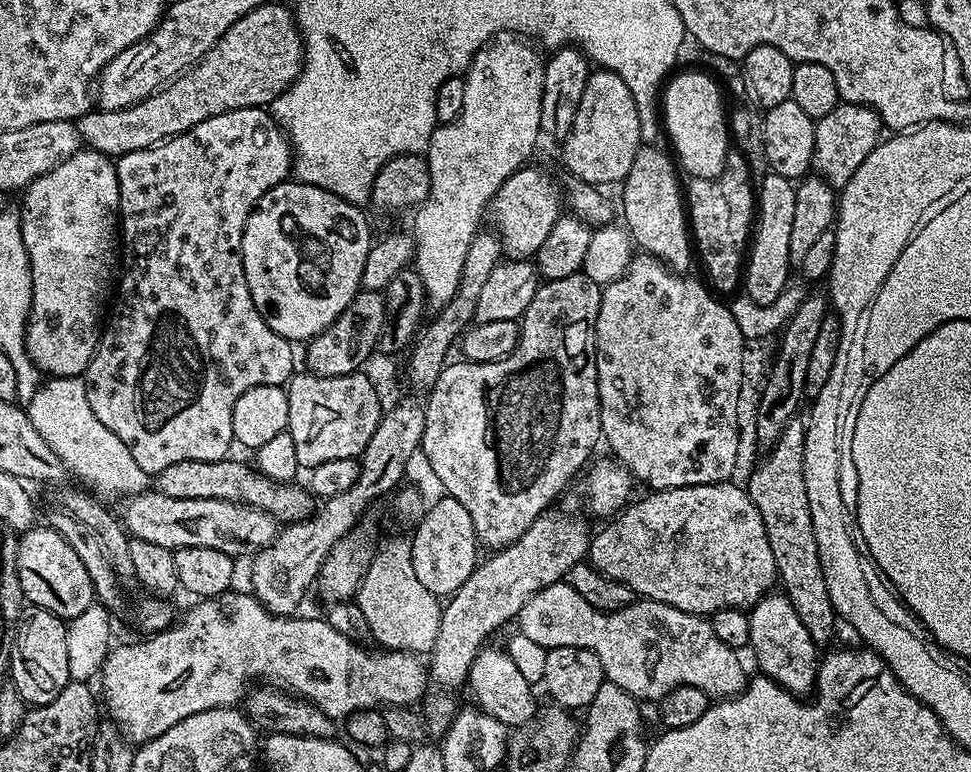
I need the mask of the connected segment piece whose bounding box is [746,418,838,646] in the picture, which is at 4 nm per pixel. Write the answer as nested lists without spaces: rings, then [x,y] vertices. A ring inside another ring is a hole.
[[[801,419],[787,424],[782,437],[753,470],[746,483],[746,491],[762,515],[770,550],[774,555],[779,587],[790,598],[798,619],[802,621],[802,626],[806,626],[812,641],[824,646],[836,632],[838,617],[830,602],[830,593],[826,591],[826,578],[822,578],[818,546],[810,519],[804,478],[805,430],[805,423]]]

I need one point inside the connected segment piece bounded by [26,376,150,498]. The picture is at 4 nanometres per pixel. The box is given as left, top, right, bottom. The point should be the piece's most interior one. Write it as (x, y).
(60, 411)

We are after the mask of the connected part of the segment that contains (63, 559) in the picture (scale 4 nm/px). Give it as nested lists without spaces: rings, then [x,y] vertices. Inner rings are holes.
[[[33,526],[19,537],[18,578],[24,599],[31,607],[50,610],[65,622],[82,614],[94,602],[90,574],[86,574],[82,558],[74,554],[74,546],[62,534],[47,526]]]

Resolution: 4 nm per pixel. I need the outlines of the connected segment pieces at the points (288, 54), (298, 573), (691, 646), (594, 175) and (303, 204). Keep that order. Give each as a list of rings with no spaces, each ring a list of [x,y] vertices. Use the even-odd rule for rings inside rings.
[[[266,2],[254,10],[250,10],[222,38],[218,38],[216,45],[209,50],[208,55],[197,64],[193,64],[187,72],[176,77],[175,80],[164,85],[153,96],[147,96],[142,102],[131,104],[122,110],[93,110],[75,121],[76,129],[80,132],[80,139],[91,151],[100,152],[103,156],[119,158],[134,150],[146,150],[156,144],[169,140],[171,136],[182,134],[198,122],[206,122],[206,118],[226,114],[230,110],[243,108],[262,108],[271,105],[273,100],[288,89],[298,78],[304,68],[304,40],[300,36],[300,27],[291,7],[284,4]]]
[[[404,400],[401,404],[394,405],[389,412],[387,409],[374,430],[374,438],[370,438],[364,455],[359,457],[358,482],[354,482],[354,486],[350,486],[350,490],[345,490],[343,494],[334,494],[334,498],[323,501],[307,519],[284,524],[277,531],[274,542],[251,557],[250,592],[264,605],[267,612],[274,616],[295,616],[301,611],[300,603],[303,602],[308,587],[311,589],[315,585],[322,562],[328,557],[334,542],[352,531],[367,513],[364,511],[379,496],[386,495],[388,491],[391,493],[401,483],[399,480],[403,478],[412,455],[415,452],[417,455],[423,433],[423,403],[415,404],[412,400]]]
[[[559,582],[534,594],[522,606],[518,615],[519,622],[519,635],[533,639],[543,648],[580,647],[592,651],[602,662],[607,683],[622,686],[622,690],[626,690],[640,702],[658,702],[678,686],[694,686],[713,701],[726,700],[729,696],[736,696],[744,691],[744,686],[750,679],[749,673],[744,673],[744,664],[740,661],[741,653],[717,638],[711,619],[695,616],[693,612],[683,612],[657,600],[640,598],[624,608],[603,612],[590,606],[590,602],[586,602],[586,598],[582,598],[582,594],[574,590],[574,586]]]
[[[607,70],[590,72],[573,125],[562,145],[565,166],[582,182],[619,185],[630,174],[630,166],[634,166],[634,158],[642,147],[640,119],[634,94],[630,94],[630,86],[626,86],[618,74]]]
[[[282,182],[260,196],[246,218],[242,266],[254,306],[274,334],[293,342],[310,341],[332,325],[361,291],[362,266],[366,266],[366,254],[372,249],[374,235],[360,212],[363,211],[357,205],[338,198],[338,194],[330,194],[330,190],[299,182]]]

